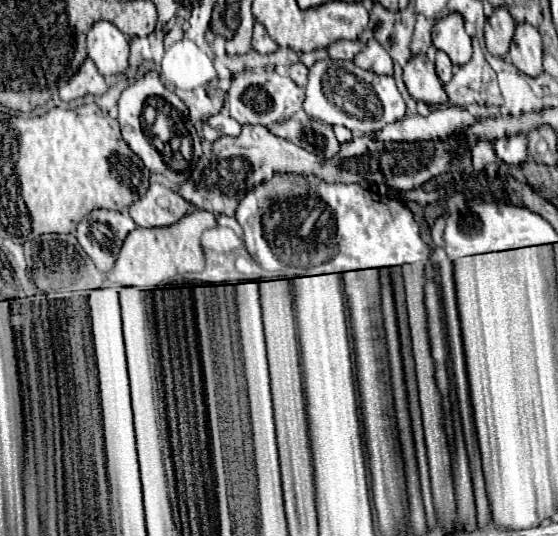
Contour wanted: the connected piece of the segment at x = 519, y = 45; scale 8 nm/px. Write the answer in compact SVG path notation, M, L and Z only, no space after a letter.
M530 23L516 25L510 45L510 59L522 73L530 77L536 77L542 71L542 39Z

